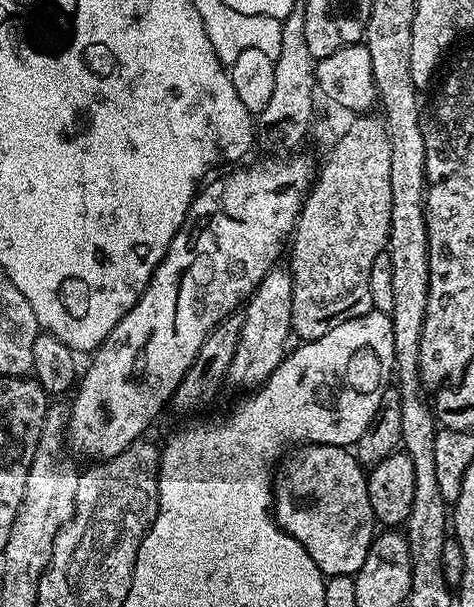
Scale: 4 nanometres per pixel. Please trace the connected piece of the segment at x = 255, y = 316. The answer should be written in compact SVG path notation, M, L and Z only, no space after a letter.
M275 265L260 280L244 306L240 344L236 344L236 356L226 372L227 383L239 386L242 392L250 392L262 385L288 353L286 341L292 338L292 276L285 265Z

